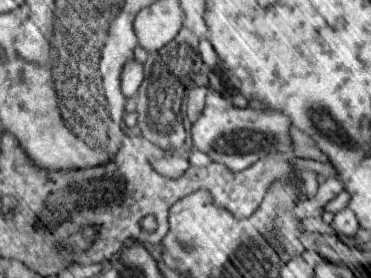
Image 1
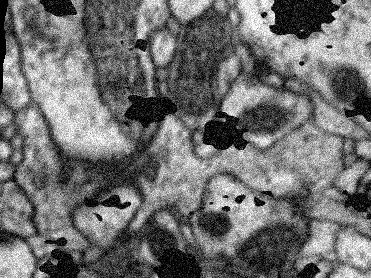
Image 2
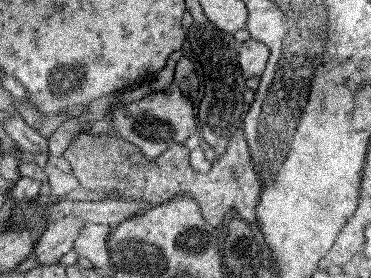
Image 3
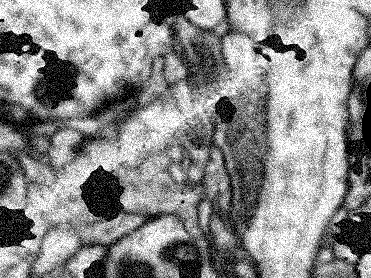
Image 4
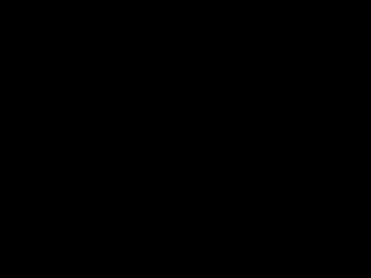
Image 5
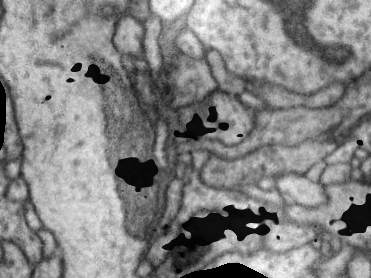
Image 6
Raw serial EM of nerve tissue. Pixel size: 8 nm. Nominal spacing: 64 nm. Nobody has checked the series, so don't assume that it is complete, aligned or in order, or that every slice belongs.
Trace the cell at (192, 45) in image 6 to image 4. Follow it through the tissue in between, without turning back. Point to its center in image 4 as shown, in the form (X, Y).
(174, 69)

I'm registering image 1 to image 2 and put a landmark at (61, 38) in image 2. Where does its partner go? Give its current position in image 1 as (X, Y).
(29, 63)

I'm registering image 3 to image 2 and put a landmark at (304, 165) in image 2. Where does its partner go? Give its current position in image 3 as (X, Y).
(102, 170)

